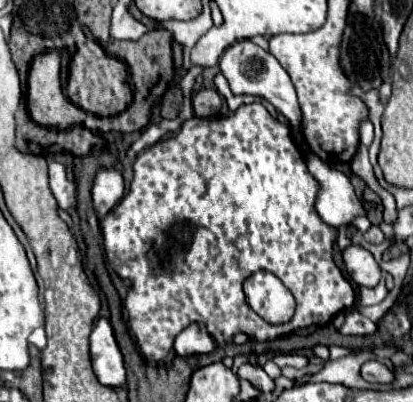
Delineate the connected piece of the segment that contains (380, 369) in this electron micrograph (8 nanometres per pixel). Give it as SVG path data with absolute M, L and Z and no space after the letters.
M372 359L372 361L366 361L364 365L362 365L362 377L366 379L366 381L370 381L370 383L392 383L392 379L394 379L394 375L392 375L392 371L384 365L384 363L380 363L378 359Z

